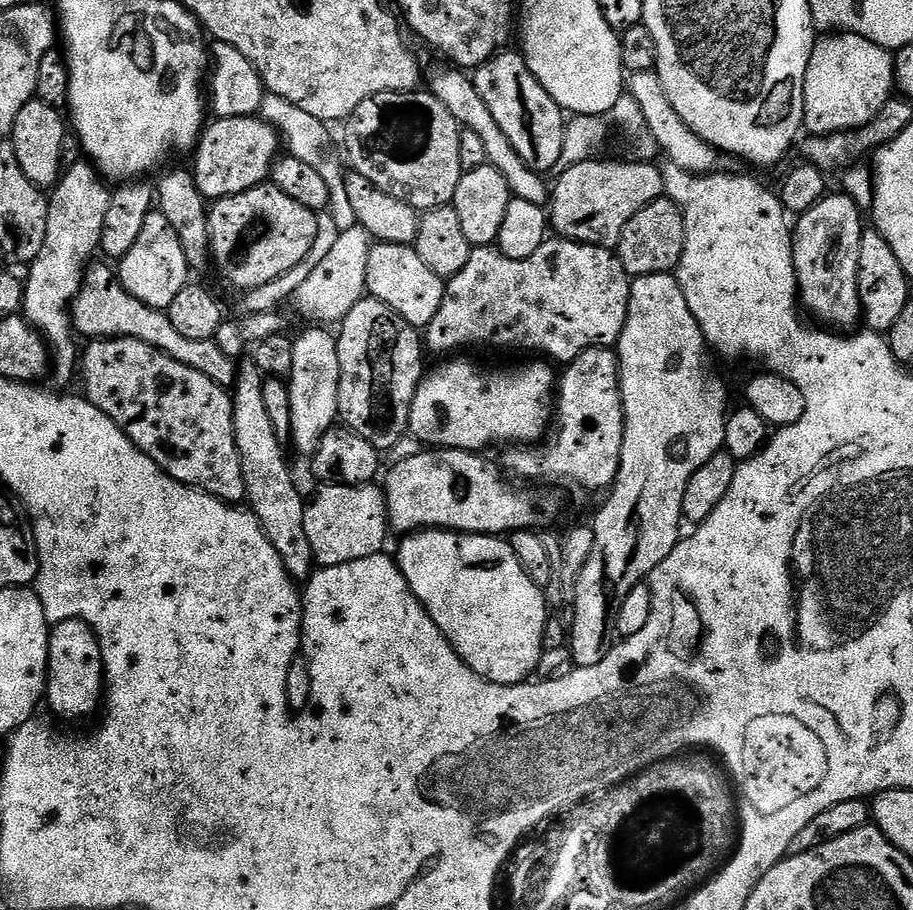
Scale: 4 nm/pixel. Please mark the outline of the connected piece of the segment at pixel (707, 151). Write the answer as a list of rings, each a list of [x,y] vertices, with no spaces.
[[[655,70],[631,73],[626,80],[626,92],[627,95],[634,98],[635,102],[638,102],[638,107],[642,110],[642,117],[645,119],[647,135],[655,141],[655,147],[660,152],[664,151],[668,155],[667,163],[680,166],[684,172],[691,172],[694,176],[706,176],[721,171],[721,153],[717,152],[715,148],[711,148],[702,138],[698,138],[698,134],[694,134],[690,130],[690,126],[686,126],[686,122],[682,122],[682,118],[678,118],[674,106],[670,106],[670,98],[666,98],[666,90],[662,90],[660,75]]]

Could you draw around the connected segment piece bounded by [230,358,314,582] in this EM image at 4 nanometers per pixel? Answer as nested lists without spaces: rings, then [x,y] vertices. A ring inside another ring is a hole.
[[[250,358],[239,361],[236,383],[231,389],[234,410],[234,442],[238,442],[238,458],[242,458],[242,478],[247,507],[258,518],[266,538],[278,550],[282,566],[293,581],[304,582],[314,571],[310,538],[306,538],[306,496],[300,493],[292,472],[288,469],[285,445],[274,434],[266,405],[262,399],[262,386],[266,377]],[[301,580],[301,581],[300,581]]]

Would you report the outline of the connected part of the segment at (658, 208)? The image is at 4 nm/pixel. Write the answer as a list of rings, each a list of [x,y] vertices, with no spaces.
[[[661,198],[642,206],[622,230],[622,238],[615,246],[615,254],[629,277],[649,276],[663,272],[675,273],[684,249],[684,212],[673,200]]]

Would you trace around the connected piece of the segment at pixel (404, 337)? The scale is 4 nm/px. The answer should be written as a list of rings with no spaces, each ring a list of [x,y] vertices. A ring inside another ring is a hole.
[[[365,298],[359,300],[346,314],[346,318],[339,321],[340,337],[335,337],[338,346],[338,366],[340,367],[340,381],[338,382],[338,410],[339,419],[343,427],[356,432],[370,446],[381,450],[392,448],[408,432],[408,419],[414,402],[414,394],[418,390],[420,381],[426,375],[424,356],[426,348],[422,343],[422,336],[411,324],[407,324],[399,314],[390,310],[386,302]]]

